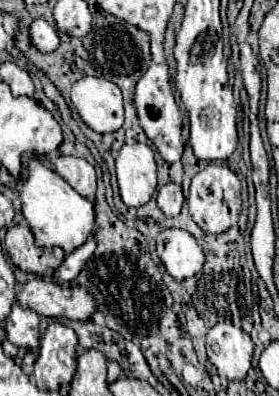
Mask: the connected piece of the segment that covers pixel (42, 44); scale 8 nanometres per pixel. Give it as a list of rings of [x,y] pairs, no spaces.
[[[42,18],[32,22],[30,40],[32,40],[32,46],[36,46],[44,54],[54,52],[60,46],[60,38],[58,38],[56,28],[52,24],[48,24],[46,20],[42,20]]]

